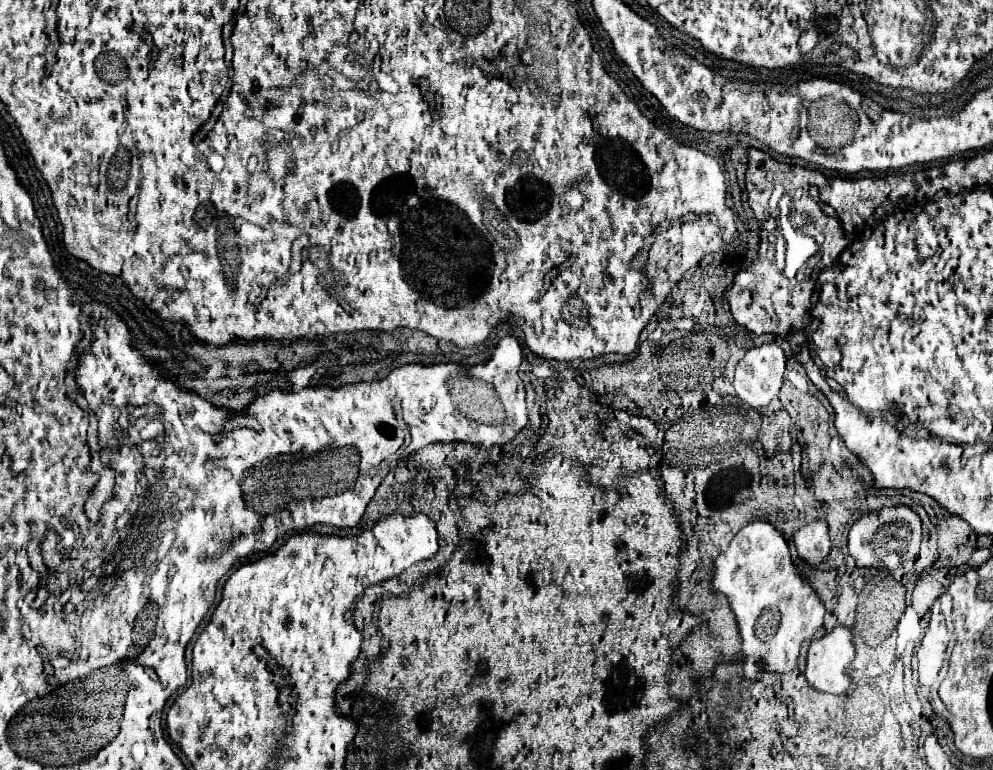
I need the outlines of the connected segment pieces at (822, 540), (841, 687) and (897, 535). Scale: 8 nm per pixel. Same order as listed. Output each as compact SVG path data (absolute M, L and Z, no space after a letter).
M819 518L819 520L805 524L803 528L795 532L793 542L799 552L799 558L811 564L819 564L829 554L829 548L831 548L831 540L827 534L827 522Z
M835 626L823 638L811 642L807 652L807 682L827 694L843 694L851 684L847 674L855 658L853 632L847 626Z
M891 506L877 512L865 512L849 530L849 554L857 566L881 566L881 558L873 558L871 552L887 552L887 568L897 566L903 560L915 558L921 542L921 520L909 506Z

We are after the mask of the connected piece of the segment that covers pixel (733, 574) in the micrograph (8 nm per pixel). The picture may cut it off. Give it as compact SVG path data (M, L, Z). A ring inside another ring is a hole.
M749 522L737 532L729 548L715 558L713 588L729 598L731 610L739 622L741 646L745 646L743 662L719 664L715 668L715 678L719 680L727 680L731 676L757 678L761 662L763 668L771 672L793 670L801 644L811 640L823 624L825 606L819 594L793 564L783 534L769 522Z

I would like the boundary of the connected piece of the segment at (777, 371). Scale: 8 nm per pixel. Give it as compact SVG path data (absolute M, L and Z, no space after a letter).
M777 344L751 348L735 370L735 392L751 408L763 408L777 398L785 372L785 354Z

